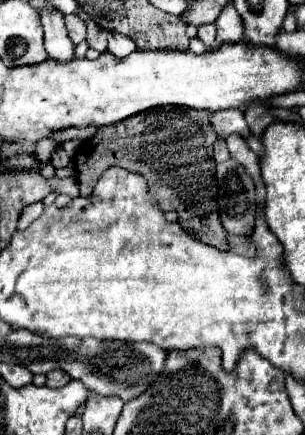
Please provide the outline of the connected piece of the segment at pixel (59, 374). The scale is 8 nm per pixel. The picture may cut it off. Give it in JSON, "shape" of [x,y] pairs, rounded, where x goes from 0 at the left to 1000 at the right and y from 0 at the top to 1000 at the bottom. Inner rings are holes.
{"shape":[[[184,848],[184,853],[164,853],[157,862],[157,890],[210,890],[216,880],[230,880],[230,862],[223,857],[210,857],[210,853],[197,853],[197,848]]]}

